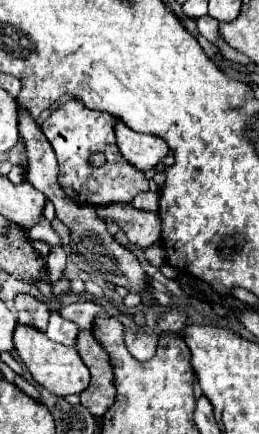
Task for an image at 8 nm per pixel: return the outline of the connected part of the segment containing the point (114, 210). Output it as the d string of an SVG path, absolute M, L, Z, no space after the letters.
M101 205L99 219L115 221L137 249L147 249L161 237L161 221L155 211L135 209L131 205Z

